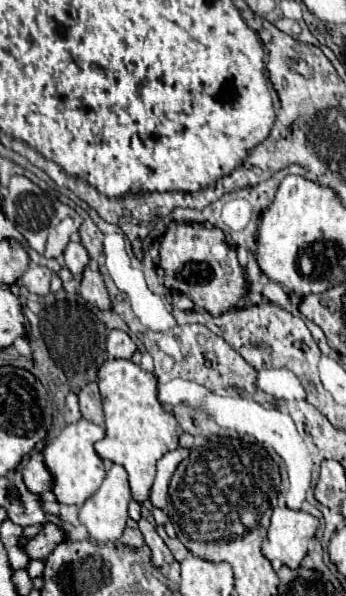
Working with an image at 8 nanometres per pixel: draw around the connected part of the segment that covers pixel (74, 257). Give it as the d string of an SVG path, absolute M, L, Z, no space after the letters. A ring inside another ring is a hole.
M78 241L68 243L68 247L66 247L66 251L64 251L64 259L66 259L66 267L70 269L70 273L72 273L76 279L82 277L82 271L86 269L86 265L88 265L88 261L90 261L86 249L84 249Z

